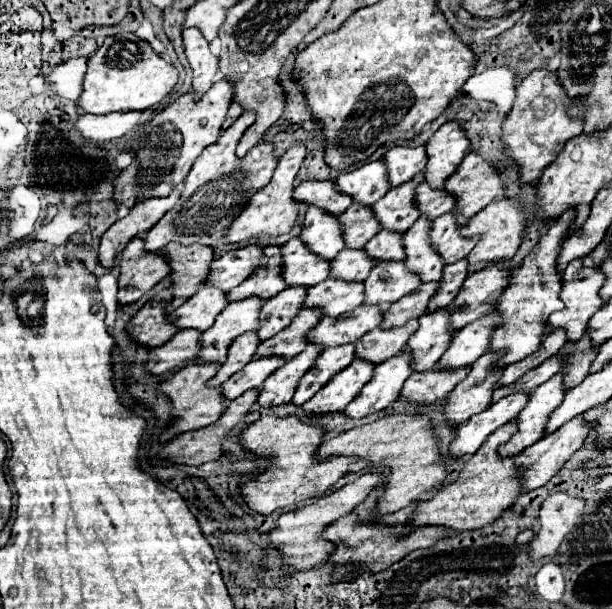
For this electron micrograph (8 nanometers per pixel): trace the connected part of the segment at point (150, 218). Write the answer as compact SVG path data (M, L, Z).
M177 184L173 192L167 198L149 198L149 200L137 200L135 206L129 210L129 214L121 220L117 220L101 238L99 246L99 262L105 268L115 266L115 258L125 250L127 242L133 236L139 236L143 232L149 232L161 216L171 210L177 200L181 198L183 186Z

